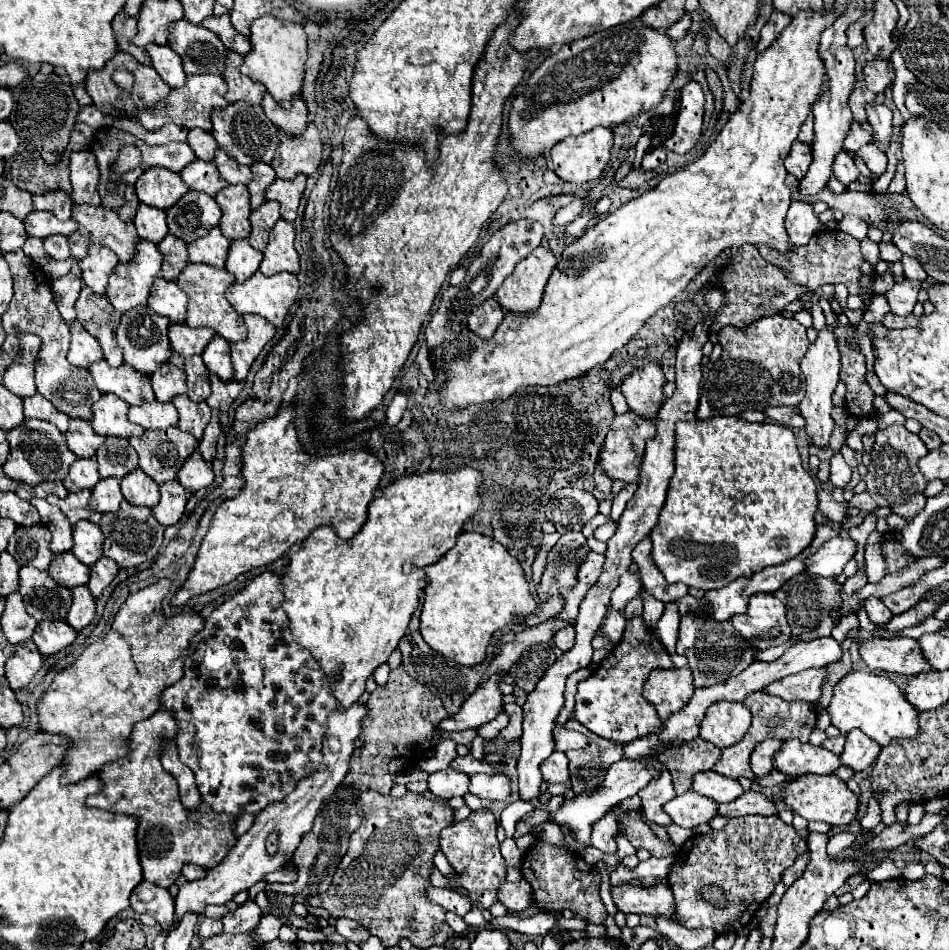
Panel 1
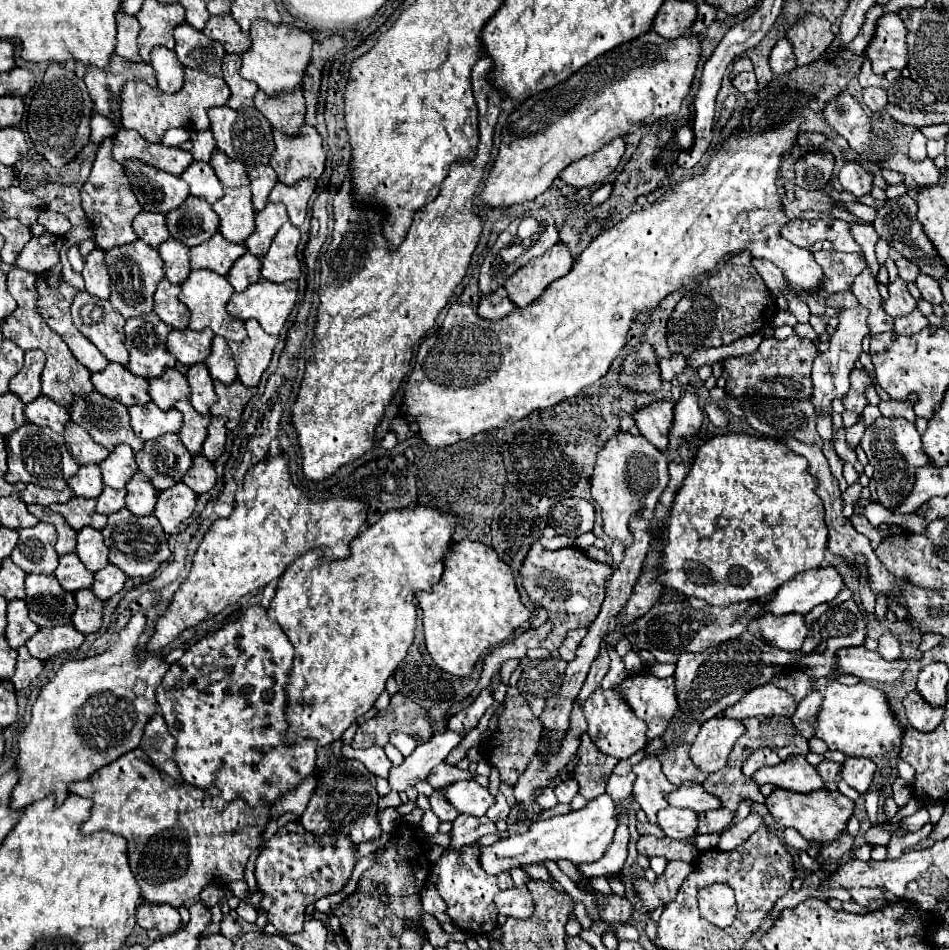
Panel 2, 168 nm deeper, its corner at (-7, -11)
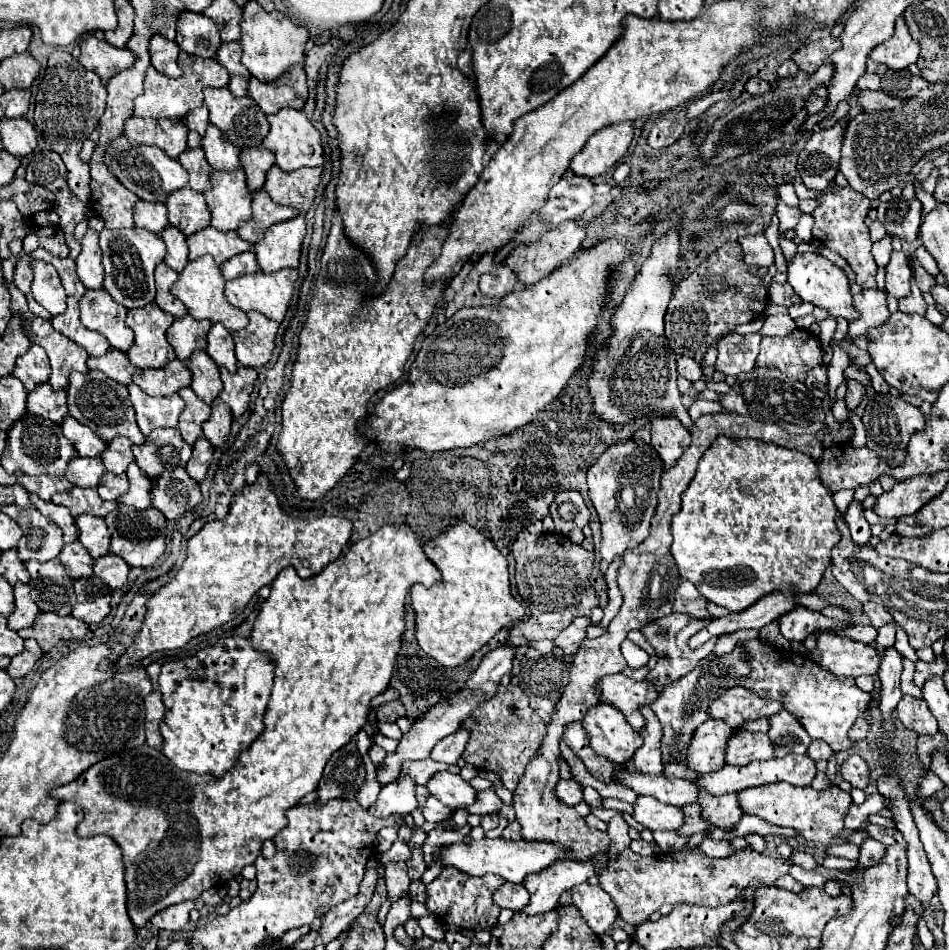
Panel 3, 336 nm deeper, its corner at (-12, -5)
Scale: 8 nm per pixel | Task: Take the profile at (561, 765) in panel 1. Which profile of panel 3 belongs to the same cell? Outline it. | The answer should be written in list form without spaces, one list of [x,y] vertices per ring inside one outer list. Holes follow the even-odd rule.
[[[560,779],[556,785],[556,795],[560,797],[560,801],[564,801],[566,805],[576,805],[582,801],[582,785],[576,783],[574,779]]]

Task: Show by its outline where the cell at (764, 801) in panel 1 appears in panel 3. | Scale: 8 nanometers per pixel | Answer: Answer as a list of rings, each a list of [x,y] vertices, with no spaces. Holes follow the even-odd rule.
[[[692,803],[692,805],[684,805],[684,825],[680,829],[682,835],[694,835],[694,833],[700,833],[704,829],[710,827],[710,823],[702,817],[702,809],[698,803]]]

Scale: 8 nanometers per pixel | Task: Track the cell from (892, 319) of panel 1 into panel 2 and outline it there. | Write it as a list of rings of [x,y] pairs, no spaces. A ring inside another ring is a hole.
[[[919,309],[911,311],[911,315],[903,315],[903,317],[895,319],[895,331],[899,335],[913,335],[913,333],[925,329],[927,325],[929,325],[929,321],[927,321],[927,317],[921,315]]]

